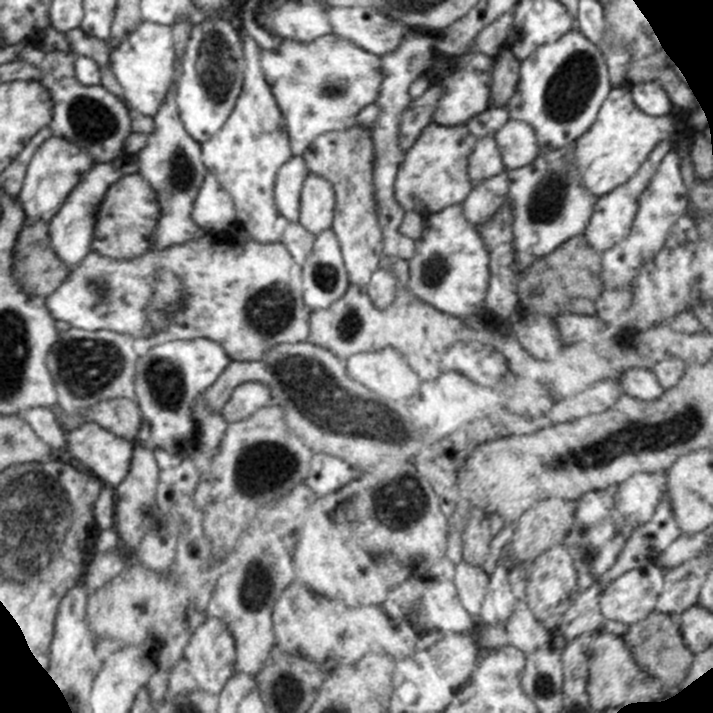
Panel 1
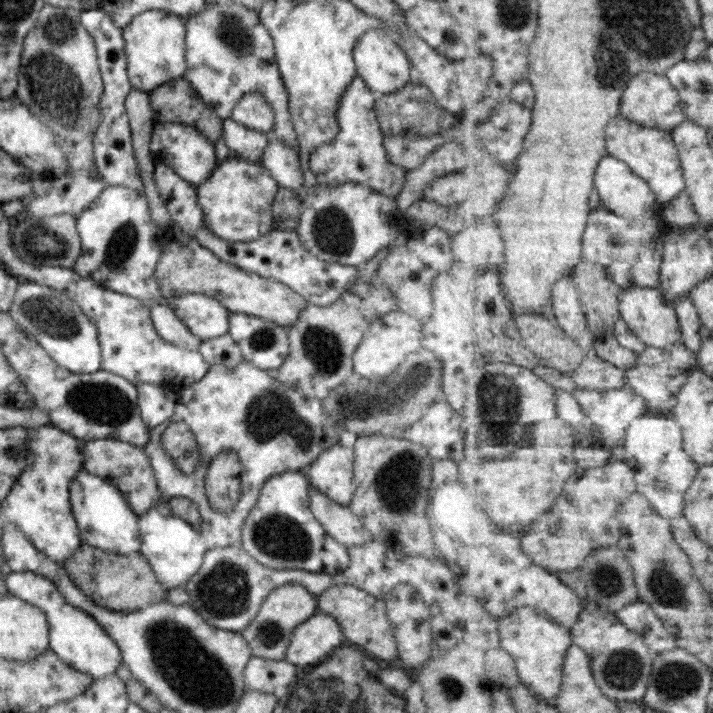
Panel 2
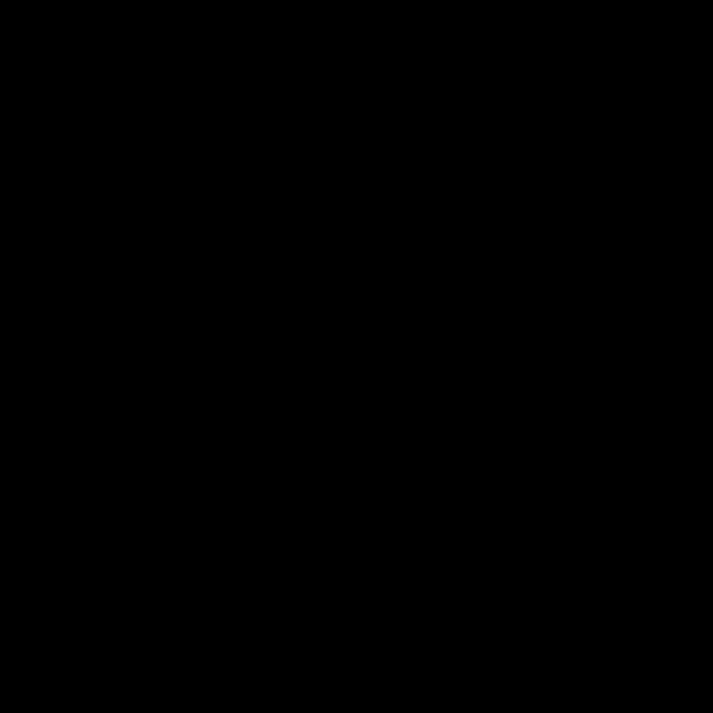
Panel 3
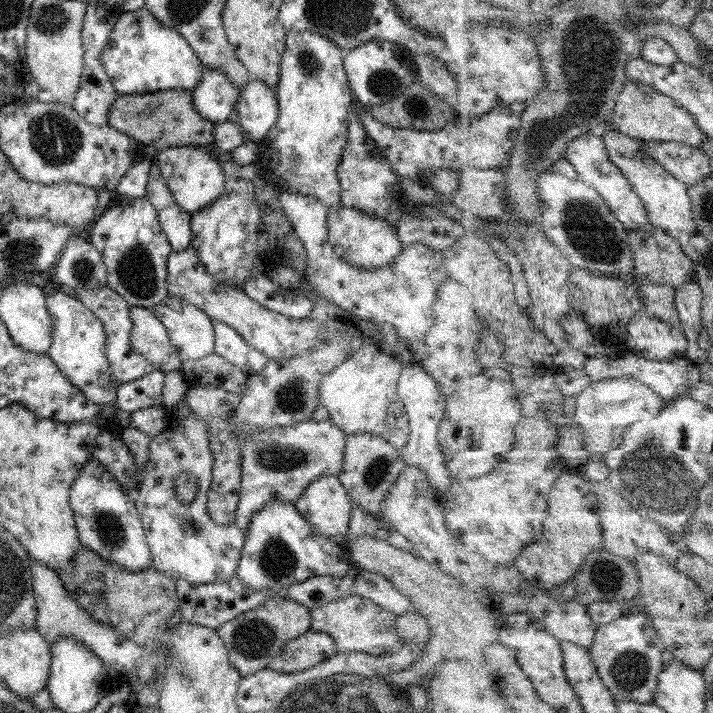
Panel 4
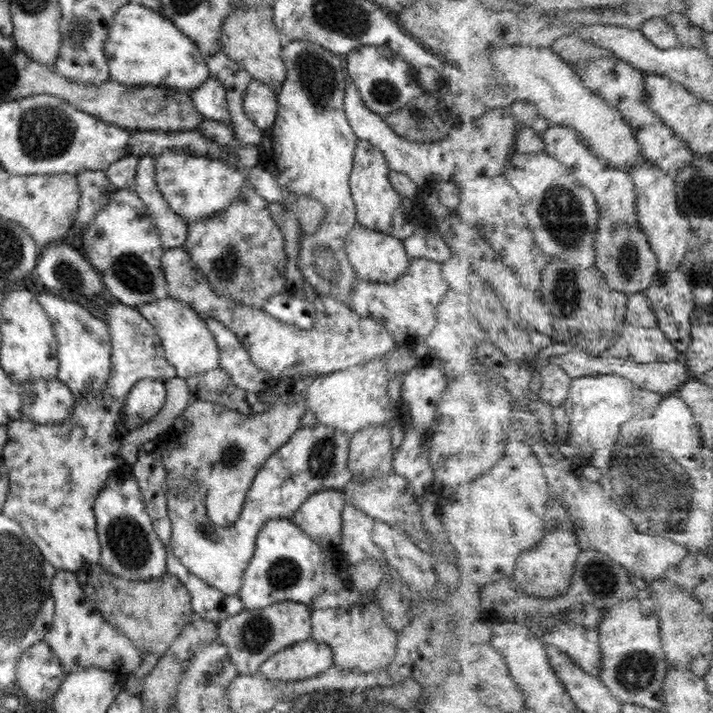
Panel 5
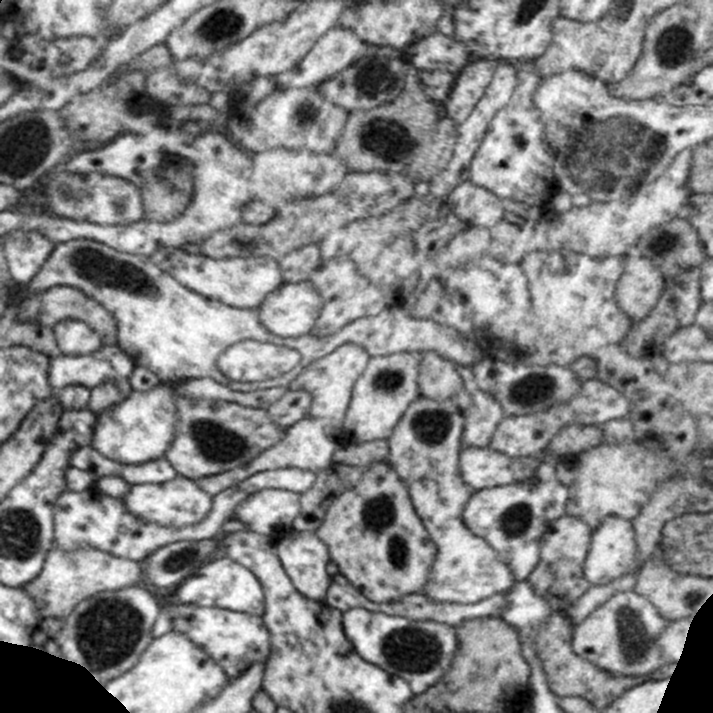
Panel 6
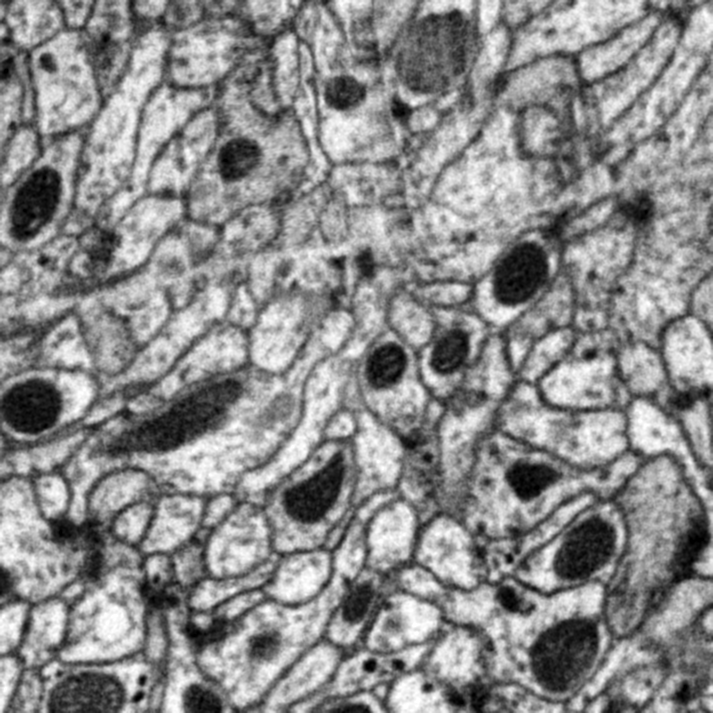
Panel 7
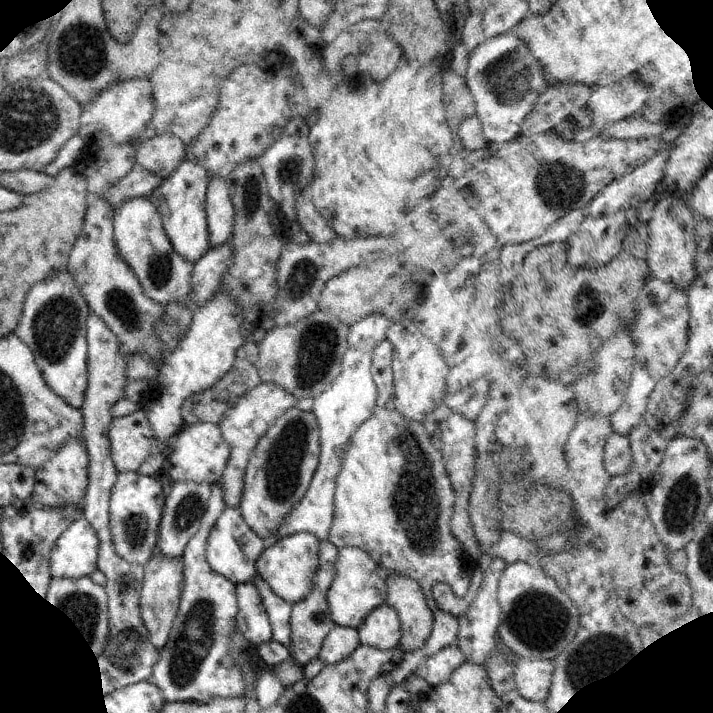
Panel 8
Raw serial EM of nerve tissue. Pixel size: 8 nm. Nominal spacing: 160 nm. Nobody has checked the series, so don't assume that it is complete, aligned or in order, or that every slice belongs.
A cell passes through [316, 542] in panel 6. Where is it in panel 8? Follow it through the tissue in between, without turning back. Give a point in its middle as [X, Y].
[130, 438]

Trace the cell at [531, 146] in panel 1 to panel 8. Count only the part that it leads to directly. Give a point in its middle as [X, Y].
[380, 629]

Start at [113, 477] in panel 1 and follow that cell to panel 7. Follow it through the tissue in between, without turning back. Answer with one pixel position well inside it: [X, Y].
[694, 365]

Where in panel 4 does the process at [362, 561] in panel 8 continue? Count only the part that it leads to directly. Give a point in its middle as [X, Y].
[215, 98]

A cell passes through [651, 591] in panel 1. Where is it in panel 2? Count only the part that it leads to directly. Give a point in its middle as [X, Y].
[689, 258]

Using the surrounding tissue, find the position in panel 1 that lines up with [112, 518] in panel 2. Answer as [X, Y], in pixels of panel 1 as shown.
[79, 237]

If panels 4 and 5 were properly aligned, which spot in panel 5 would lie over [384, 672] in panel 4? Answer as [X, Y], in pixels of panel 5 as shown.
[377, 679]

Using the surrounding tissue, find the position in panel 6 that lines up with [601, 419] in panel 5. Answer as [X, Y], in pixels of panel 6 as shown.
[524, 161]

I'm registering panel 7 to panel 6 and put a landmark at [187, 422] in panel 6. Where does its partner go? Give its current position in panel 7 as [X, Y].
[260, 507]

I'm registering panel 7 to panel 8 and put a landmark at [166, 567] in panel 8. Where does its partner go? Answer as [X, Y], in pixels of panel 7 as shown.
[338, 637]

